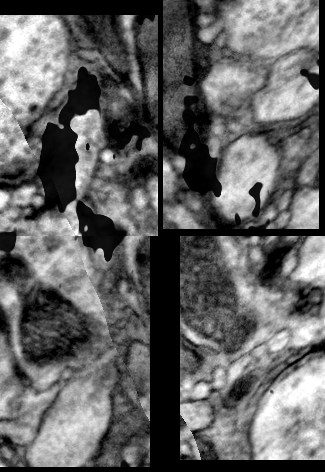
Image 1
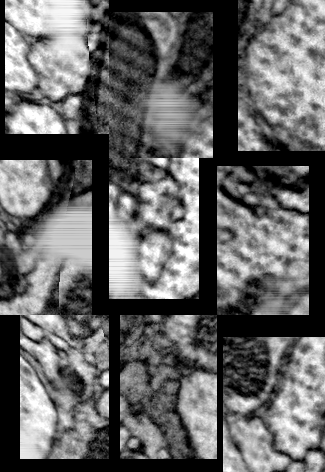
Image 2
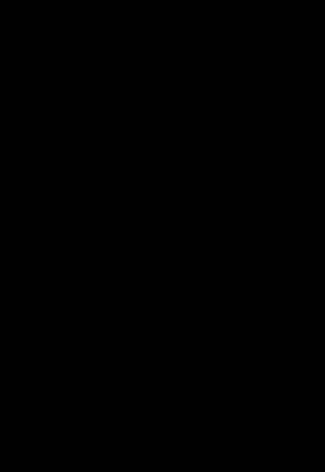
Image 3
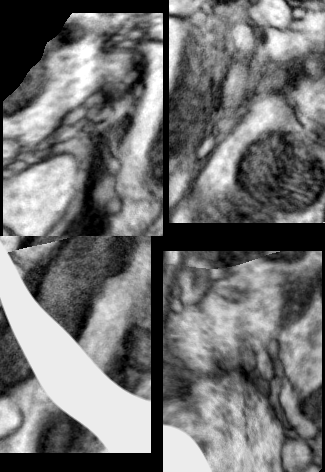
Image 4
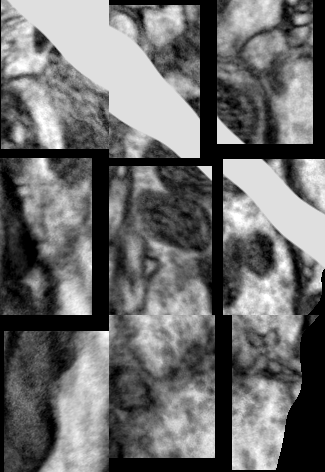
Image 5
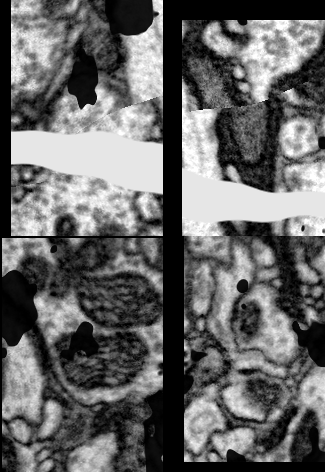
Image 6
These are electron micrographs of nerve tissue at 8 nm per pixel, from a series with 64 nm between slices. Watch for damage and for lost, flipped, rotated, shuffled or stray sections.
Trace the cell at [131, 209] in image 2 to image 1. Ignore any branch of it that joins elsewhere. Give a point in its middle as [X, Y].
[140, 198]

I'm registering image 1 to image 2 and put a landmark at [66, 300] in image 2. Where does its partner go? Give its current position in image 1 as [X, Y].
[217, 260]

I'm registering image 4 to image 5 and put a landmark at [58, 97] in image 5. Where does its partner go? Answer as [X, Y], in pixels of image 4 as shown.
[192, 49]

